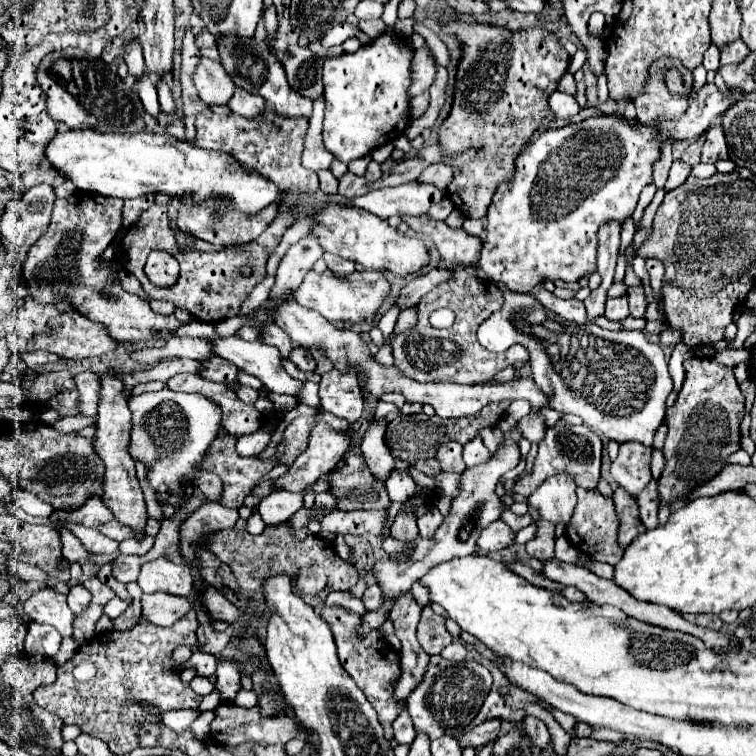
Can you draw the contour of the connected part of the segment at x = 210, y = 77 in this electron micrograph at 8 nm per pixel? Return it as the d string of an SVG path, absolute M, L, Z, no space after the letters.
M202 57L196 73L194 73L194 85L198 89L198 95L208 105L226 105L232 97L232 81L226 71L222 71L222 65Z

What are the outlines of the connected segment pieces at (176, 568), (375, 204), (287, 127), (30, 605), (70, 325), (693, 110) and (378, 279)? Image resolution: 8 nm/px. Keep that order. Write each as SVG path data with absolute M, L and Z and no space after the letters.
M164 557L148 561L140 569L138 585L144 593L170 593L190 597L194 591L194 577L190 575L190 567L184 563L172 563Z
M408 181L398 187L386 187L378 191L370 191L362 197L356 197L350 201L354 207L362 207L380 219L388 219L392 215L426 215L428 209L438 203L444 197L444 193L432 183L420 183L420 181Z
M266 105L264 117L248 121L238 115L216 115L212 111L204 111L196 119L196 147L204 149L216 149L216 151L226 151L232 153L244 167L264 175L266 179L274 181L282 191L298 191L298 193L314 193L318 189L318 175L310 169L302 167L302 145L304 145L304 135L308 129L308 119L298 117L298 119L284 119L274 113L270 105Z
M40 589L22 605L22 611L36 623L54 625L62 637L72 637L74 613L66 603L66 595L58 593L56 589Z
M78 311L60 313L50 321L54 333L48 337L36 337L30 341L32 349L42 349L56 353L64 359L84 359L84 357L100 357L118 347L116 339L106 335L106 327L98 327L98 323L90 323Z
M706 83L696 99L690 99L688 111L680 119L664 121L660 125L662 131L672 133L674 139L692 139L704 133L710 125L718 121L718 117L740 99L740 91L732 91L732 97L724 97L714 83Z
M326 269L322 275L308 271L306 279L296 291L296 303L312 311L318 311L328 321L344 321L350 325L366 323L370 327L376 325L376 317L388 299L390 299L390 283L384 277L384 273L366 269L358 269L348 277L338 277L330 269Z

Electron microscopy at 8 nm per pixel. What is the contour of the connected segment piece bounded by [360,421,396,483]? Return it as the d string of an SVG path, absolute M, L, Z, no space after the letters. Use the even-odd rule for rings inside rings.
M372 421L360 447L366 465L370 467L374 479L378 479L380 483L386 483L392 469L396 469L396 461L390 455L388 447L384 445L384 429L386 429L386 421Z

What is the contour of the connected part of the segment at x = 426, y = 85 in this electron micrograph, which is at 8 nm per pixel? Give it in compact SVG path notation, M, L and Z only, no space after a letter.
M428 45L416 49L412 63L414 63L414 73L412 73L414 77L412 77L410 97L428 91L436 79L436 59L434 59L434 53L430 51Z

